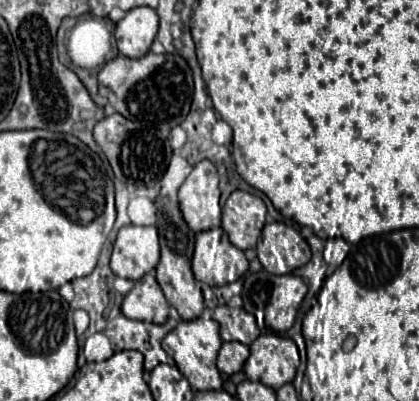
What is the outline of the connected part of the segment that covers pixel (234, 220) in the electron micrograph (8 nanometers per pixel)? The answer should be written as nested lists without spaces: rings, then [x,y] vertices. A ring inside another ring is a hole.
[[[235,190],[223,206],[221,226],[227,232],[231,244],[247,250],[257,244],[257,238],[265,224],[265,216],[267,208],[259,196]]]

